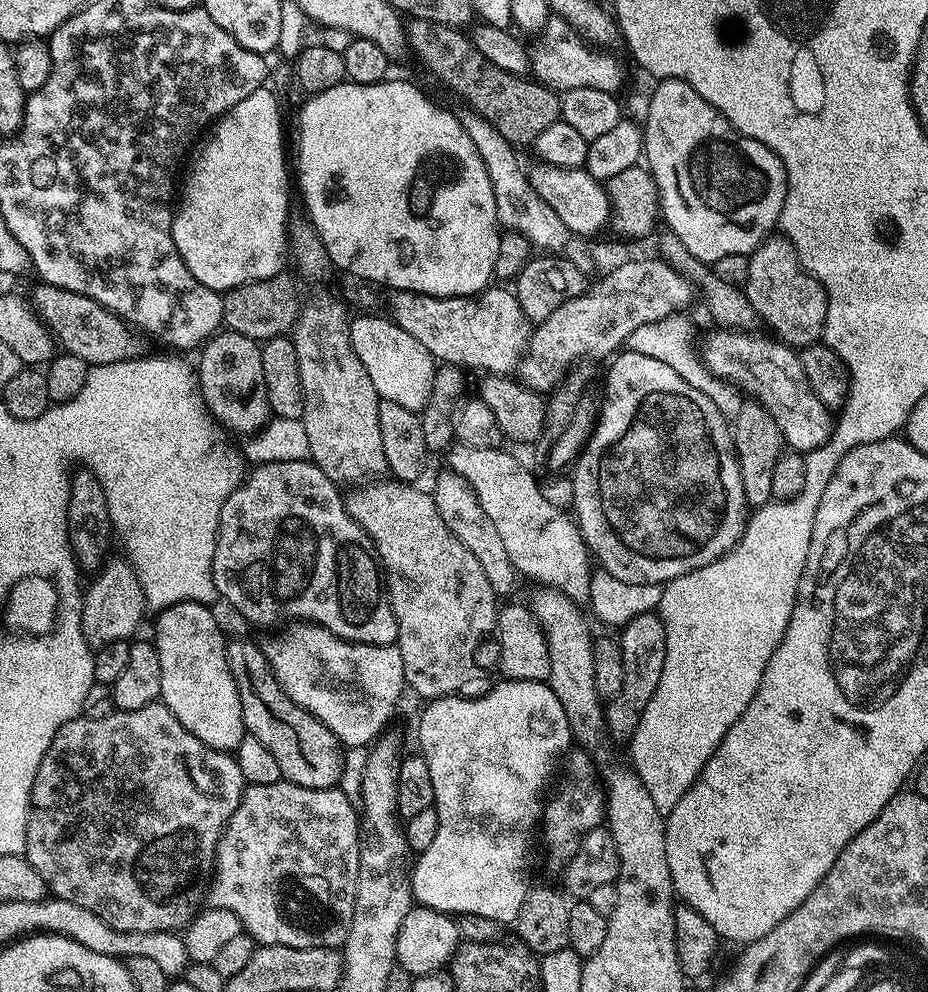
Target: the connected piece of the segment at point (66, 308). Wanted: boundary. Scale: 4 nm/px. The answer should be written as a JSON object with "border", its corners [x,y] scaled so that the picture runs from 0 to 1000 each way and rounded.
{"border":[[[43,284],[40,287],[32,297],[32,305],[69,355],[88,361],[96,369],[145,362],[152,358],[152,340],[129,320],[101,304],[101,300],[93,300],[57,286]]]}

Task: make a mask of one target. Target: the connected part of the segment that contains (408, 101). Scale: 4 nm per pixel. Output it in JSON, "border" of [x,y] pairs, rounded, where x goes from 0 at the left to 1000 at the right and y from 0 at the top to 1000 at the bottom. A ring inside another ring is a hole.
{"border":[[[419,79],[409,85],[380,85],[372,83],[360,87],[350,93],[343,93],[331,98],[332,102],[323,109],[323,146],[319,149],[319,165],[317,161],[317,181],[323,184],[323,194],[328,197],[328,210],[331,221],[335,222],[341,229],[341,235],[347,240],[347,248],[351,248],[351,256],[358,261],[358,270],[367,270],[376,274],[388,284],[398,287],[415,286],[427,294],[449,294],[460,298],[481,300],[482,298],[506,298],[510,299],[522,293],[531,285],[533,261],[537,259],[538,242],[541,231],[534,220],[534,205],[532,204],[532,192],[528,188],[528,177],[524,175],[524,167],[519,163],[500,163],[502,159],[515,159],[504,157],[504,144],[509,141],[500,133],[487,133],[487,125],[483,125],[482,108],[470,104],[467,109],[459,109],[459,115],[453,115],[453,95],[449,90],[440,89],[435,81]],[[461,153],[487,153],[491,161],[496,161],[496,181],[487,185],[487,190],[478,190],[474,198],[470,198],[470,210],[466,210],[466,218],[461,222],[444,222],[440,218],[440,210],[435,210],[435,185],[440,185],[440,177],[444,177],[444,169],[448,169],[448,161],[453,157],[461,157]]]}

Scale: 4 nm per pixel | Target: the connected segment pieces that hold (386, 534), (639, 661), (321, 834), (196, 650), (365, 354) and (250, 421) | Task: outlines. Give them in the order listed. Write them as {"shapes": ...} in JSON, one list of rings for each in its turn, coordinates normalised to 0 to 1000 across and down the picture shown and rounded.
{"shapes":[[[[440,486],[421,487],[387,491],[379,501],[374,501],[373,507],[375,517],[405,547],[405,559],[416,582],[418,605],[429,627],[426,650],[433,659],[435,689],[454,702],[454,707],[460,708],[495,699],[499,695],[496,693],[508,683],[513,652],[520,647],[525,637],[526,640],[533,638],[537,602],[519,571],[515,571],[515,563],[511,563],[511,558],[489,542],[481,526],[476,526],[469,503],[448,492],[453,490]]],[[[706,616],[683,622],[670,633],[666,648],[670,655],[672,668],[672,686],[670,696],[657,707],[653,714],[653,722],[657,727],[661,739],[669,738],[672,744],[680,743],[688,732],[688,724],[692,716],[696,716],[696,708],[705,696],[709,696],[709,683],[713,683],[713,671],[718,667],[718,635]]],[[[273,790],[264,793],[263,803],[241,835],[233,858],[226,911],[252,917],[262,939],[274,945],[277,953],[365,957],[377,942],[381,925],[390,827],[381,806],[365,793],[331,794],[317,790],[309,796],[315,806],[297,807],[289,806],[295,800],[293,794]]],[[[192,607],[182,613],[171,614],[168,625],[168,641],[166,648],[170,655],[170,671],[175,679],[175,696],[172,706],[222,752],[226,752],[236,758],[249,759],[265,740],[263,725],[261,724],[261,708],[256,700],[256,692],[248,679],[246,670],[246,655],[244,652],[244,640],[237,634],[233,626],[230,614],[222,609],[213,607]]],[[[388,319],[385,323],[383,320],[376,326],[381,357],[390,361],[390,369],[394,369],[394,377],[399,377],[399,385],[403,385],[403,393],[411,403],[429,405],[429,409],[438,409],[438,413],[452,417],[461,408],[471,364],[466,362],[463,353],[446,341],[446,337],[438,337],[438,333],[433,333],[426,323],[414,319]]],[[[249,333],[234,334],[214,352],[213,390],[225,415],[251,436],[279,434],[293,419],[287,401],[287,381],[282,378],[281,348],[264,337]]]]}

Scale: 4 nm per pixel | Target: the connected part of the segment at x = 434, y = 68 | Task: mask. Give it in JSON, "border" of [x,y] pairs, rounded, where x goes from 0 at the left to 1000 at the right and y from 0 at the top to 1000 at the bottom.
{"border":[[[441,19],[438,24],[438,44],[444,47],[446,55],[453,59],[453,65],[470,81],[475,81],[487,93],[492,93],[508,112],[532,127],[532,131],[553,147],[560,145],[572,146],[597,122],[603,120],[603,97],[591,86],[579,83],[573,79],[554,77],[545,71],[537,71],[532,63],[519,55],[508,39],[495,28],[482,28],[480,24],[462,20]]]}

